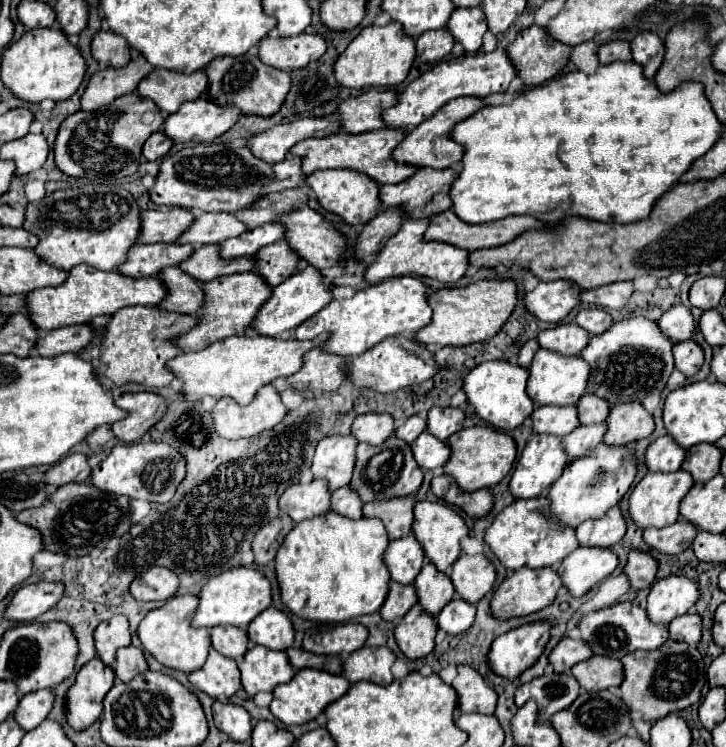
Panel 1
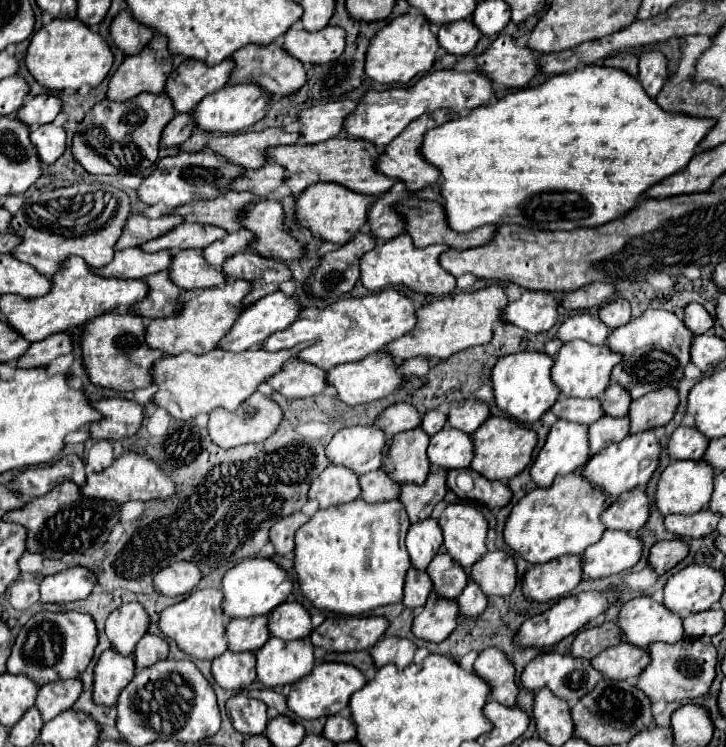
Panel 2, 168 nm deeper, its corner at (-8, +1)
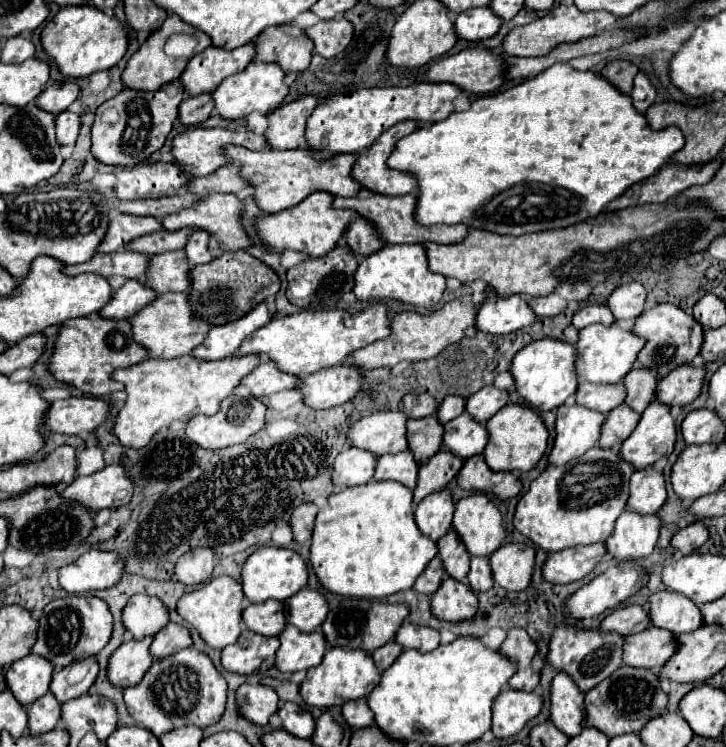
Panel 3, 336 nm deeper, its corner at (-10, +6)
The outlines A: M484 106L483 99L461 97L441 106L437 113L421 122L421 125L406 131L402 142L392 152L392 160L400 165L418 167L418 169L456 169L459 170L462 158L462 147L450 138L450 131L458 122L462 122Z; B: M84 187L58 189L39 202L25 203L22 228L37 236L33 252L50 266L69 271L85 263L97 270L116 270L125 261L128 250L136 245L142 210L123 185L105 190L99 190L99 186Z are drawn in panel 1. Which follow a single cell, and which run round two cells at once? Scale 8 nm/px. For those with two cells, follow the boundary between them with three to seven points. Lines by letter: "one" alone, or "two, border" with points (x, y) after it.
A: one
B: one

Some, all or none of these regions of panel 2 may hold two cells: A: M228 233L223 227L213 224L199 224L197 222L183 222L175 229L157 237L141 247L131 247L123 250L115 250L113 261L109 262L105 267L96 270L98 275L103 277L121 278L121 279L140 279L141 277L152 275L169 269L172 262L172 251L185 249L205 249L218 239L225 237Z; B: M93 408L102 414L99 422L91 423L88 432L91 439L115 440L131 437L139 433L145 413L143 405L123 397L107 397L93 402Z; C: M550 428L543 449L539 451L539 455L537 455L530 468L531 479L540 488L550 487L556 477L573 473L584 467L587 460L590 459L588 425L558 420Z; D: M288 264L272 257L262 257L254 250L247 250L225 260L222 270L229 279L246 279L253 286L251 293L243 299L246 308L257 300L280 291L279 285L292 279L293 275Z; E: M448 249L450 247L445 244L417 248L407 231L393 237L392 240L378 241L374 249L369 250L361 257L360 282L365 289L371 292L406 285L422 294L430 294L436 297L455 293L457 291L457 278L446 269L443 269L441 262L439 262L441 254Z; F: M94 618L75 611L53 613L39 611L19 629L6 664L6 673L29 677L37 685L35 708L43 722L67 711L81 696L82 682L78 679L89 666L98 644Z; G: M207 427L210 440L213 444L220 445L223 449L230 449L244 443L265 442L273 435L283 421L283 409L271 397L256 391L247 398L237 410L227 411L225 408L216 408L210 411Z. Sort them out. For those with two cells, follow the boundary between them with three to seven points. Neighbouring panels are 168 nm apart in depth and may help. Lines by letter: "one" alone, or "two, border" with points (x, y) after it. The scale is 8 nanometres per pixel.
A: two, border (140, 248), (148, 252), (163, 249), (171, 251)
B: one
C: one
D: one
E: one
F: two, border (77, 678), (51, 681), (38, 688)
G: one

